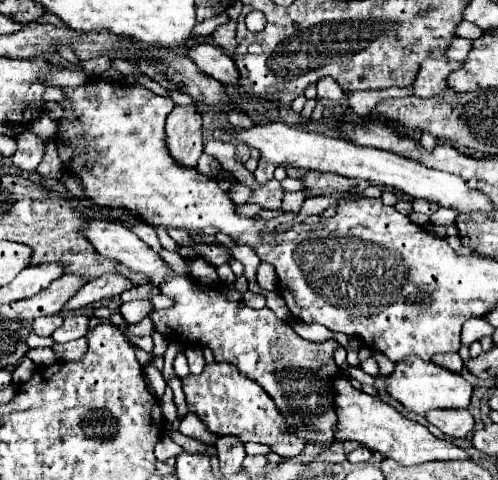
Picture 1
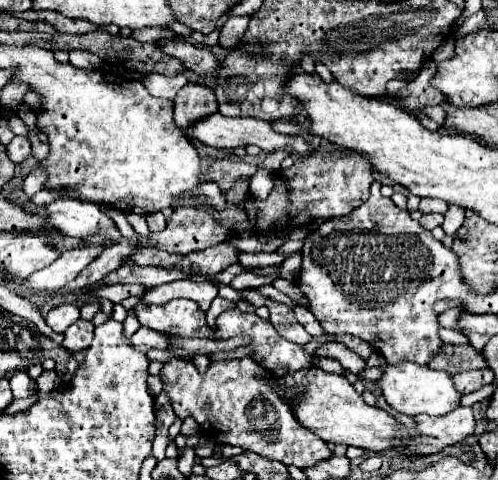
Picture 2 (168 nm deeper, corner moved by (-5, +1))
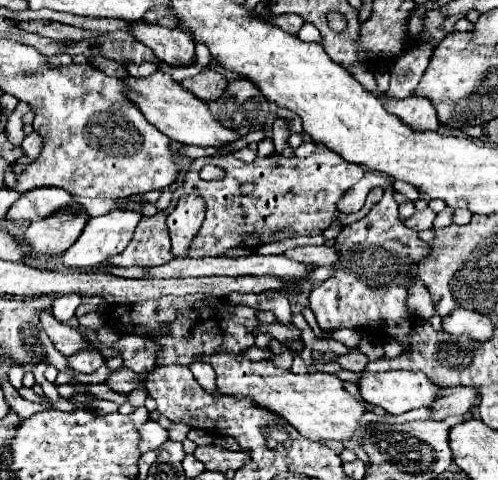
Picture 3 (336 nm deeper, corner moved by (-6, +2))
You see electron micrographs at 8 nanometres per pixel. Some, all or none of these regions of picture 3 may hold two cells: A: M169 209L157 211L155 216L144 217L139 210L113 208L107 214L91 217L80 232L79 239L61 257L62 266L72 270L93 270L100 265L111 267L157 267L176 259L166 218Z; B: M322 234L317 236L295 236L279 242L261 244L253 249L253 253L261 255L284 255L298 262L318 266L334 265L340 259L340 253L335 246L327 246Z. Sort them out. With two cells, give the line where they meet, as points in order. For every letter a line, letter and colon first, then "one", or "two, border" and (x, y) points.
A: two, border (143, 216), (138, 221), (132, 237), (126, 246), (118, 253), (109, 257), (104, 264)
B: two, border (324, 244), (295, 246), (288, 249), (284, 254)

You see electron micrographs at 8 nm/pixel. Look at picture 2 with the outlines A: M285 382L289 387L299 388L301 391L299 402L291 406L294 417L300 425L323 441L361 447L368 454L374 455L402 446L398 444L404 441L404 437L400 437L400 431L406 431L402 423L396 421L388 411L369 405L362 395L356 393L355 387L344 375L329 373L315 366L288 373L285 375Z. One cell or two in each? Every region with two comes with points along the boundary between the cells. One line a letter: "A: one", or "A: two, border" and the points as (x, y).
A: one

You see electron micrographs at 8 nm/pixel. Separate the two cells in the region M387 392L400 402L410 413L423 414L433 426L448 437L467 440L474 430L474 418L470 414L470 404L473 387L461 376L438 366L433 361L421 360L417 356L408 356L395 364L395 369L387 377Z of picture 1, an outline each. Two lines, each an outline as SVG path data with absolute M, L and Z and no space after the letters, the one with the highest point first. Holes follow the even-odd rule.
M412 355L397 362L386 381L386 390L392 398L410 413L421 415L433 409L468 409L473 394L472 385L460 373L453 373L433 361Z
M433 409L424 414L429 424L448 437L467 440L474 430L474 418L469 409Z

